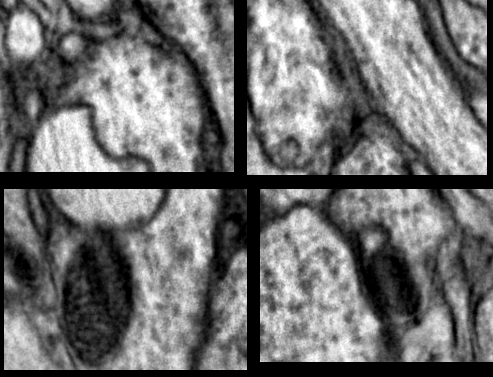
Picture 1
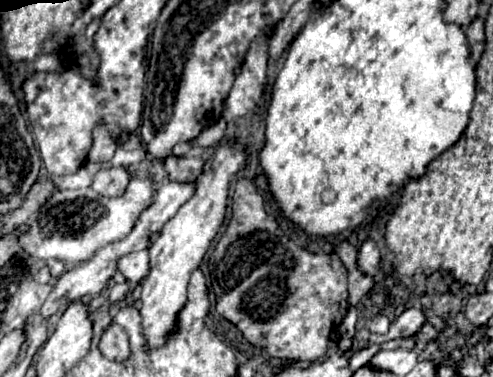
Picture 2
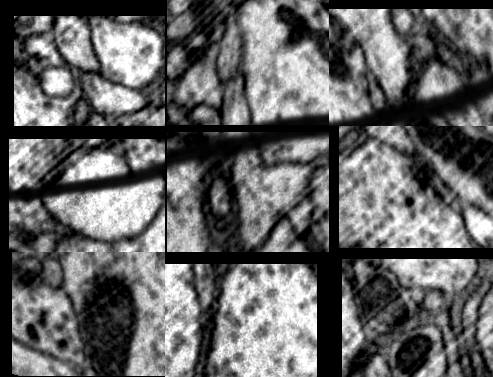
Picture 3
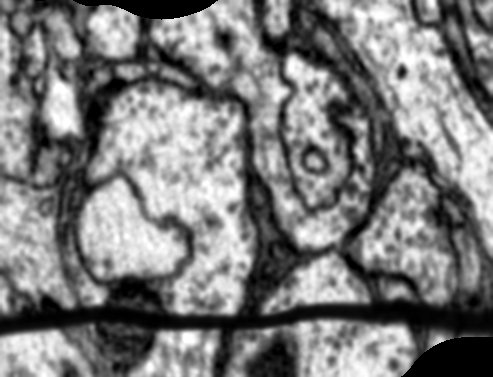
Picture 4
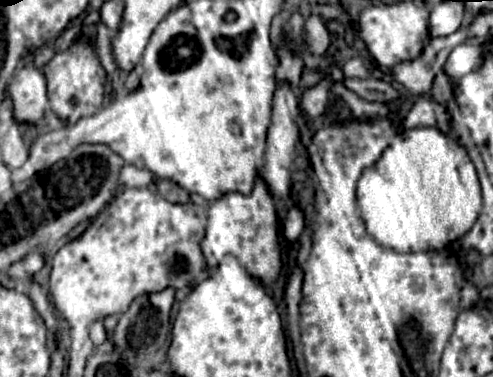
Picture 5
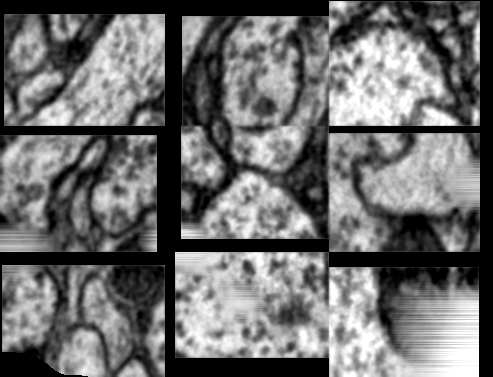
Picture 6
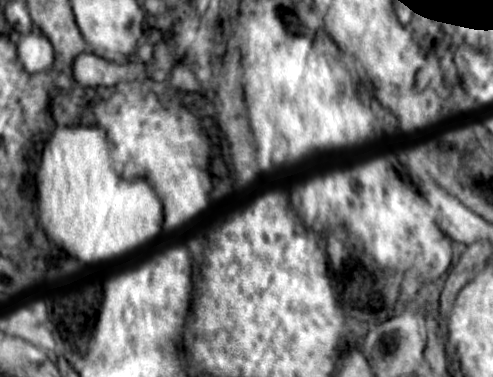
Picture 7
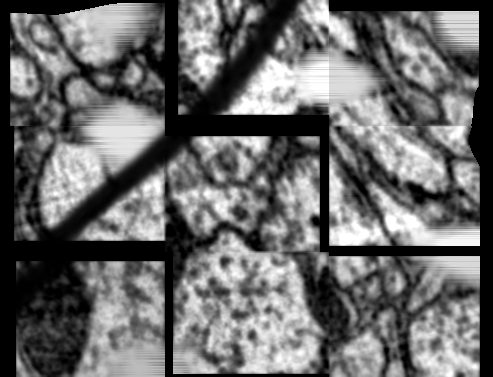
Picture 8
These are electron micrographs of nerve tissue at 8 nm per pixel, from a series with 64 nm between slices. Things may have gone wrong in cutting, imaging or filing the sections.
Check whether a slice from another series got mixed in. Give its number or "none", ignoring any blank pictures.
2

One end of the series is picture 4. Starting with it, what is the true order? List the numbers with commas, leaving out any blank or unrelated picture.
4, 6, 1, 8, 7, 3, 5

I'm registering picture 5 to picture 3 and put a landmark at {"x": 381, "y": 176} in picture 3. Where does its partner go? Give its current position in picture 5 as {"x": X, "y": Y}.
{"x": 138, "y": 216}

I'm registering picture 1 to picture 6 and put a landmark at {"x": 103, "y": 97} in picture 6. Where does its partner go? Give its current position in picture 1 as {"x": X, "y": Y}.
{"x": 428, "y": 116}

